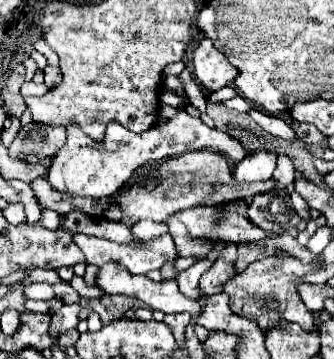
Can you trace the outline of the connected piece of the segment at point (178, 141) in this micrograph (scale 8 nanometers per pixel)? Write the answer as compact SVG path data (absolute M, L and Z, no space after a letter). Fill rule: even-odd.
M181 107L177 117L171 121L157 125L145 133L133 133L119 123L111 123L107 127L105 141L93 141L87 137L81 127L69 123L67 125L67 143L59 149L59 153L53 157L53 165L49 169L47 181L51 187L59 193L65 193L69 197L91 197L91 199L107 199L115 195L129 179L131 175L145 165L155 165L171 157L179 157L189 151L197 149L215 149L219 153L225 153L227 157L241 161L245 157L245 149L241 149L239 143L231 141L227 133L209 129L201 123L201 119L193 119L185 113ZM191 137L201 137L201 139L191 139Z

